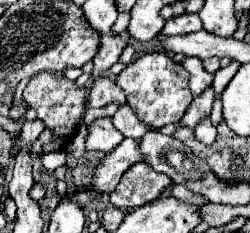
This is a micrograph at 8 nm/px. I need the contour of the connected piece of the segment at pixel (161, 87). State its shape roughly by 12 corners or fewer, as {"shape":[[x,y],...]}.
{"shape":[[163,51],[117,75],[151,127],[179,123],[193,99],[189,73]]}

